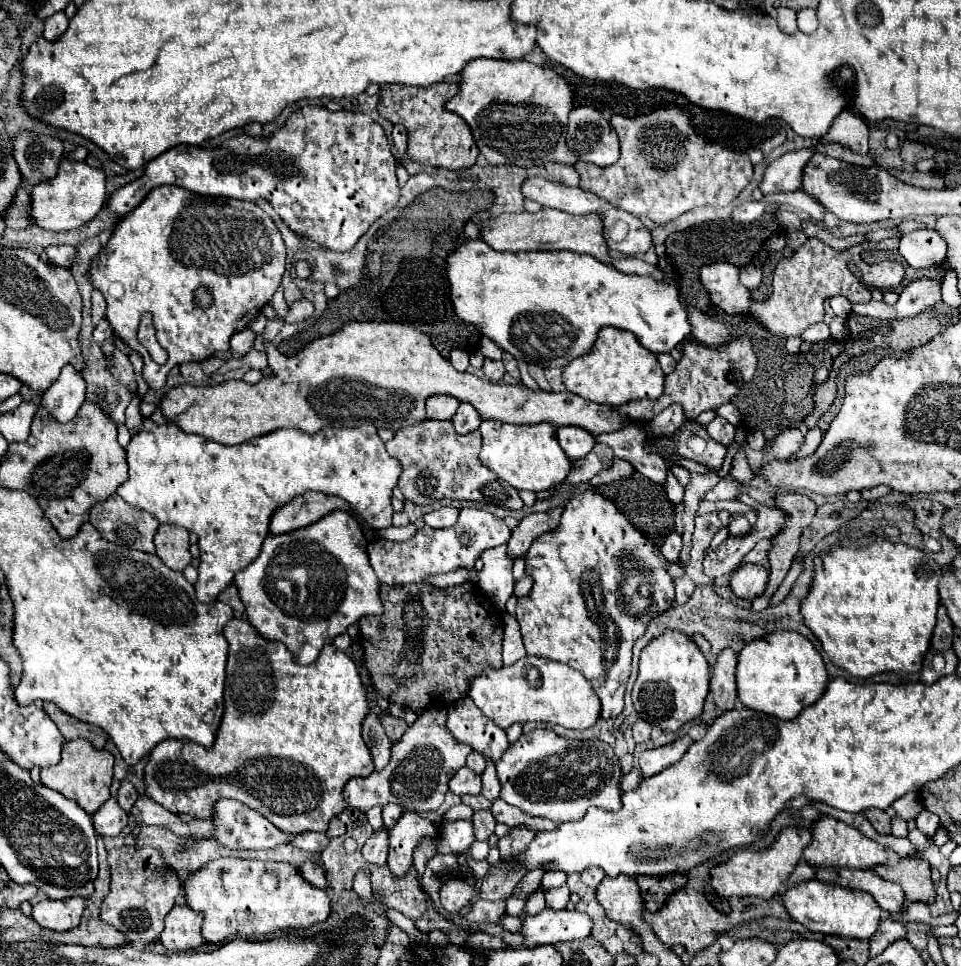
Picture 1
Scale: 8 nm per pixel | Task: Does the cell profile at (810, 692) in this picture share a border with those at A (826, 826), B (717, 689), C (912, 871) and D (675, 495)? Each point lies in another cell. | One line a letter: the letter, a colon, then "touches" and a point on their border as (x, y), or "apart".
A: apart
B: touches (735, 679)
C: apart
D: apart

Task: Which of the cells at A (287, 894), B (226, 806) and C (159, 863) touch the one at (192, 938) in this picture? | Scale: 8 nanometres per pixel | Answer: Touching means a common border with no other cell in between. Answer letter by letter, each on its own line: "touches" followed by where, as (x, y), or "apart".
A: touches (201, 919)
B: apart
C: touches (165, 916)

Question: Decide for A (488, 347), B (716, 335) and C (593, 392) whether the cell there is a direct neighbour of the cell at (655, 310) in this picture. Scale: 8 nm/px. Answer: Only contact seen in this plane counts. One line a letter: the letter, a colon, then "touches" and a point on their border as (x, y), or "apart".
A: touches (494, 342)
B: touches (689, 321)
C: touches (614, 328)

